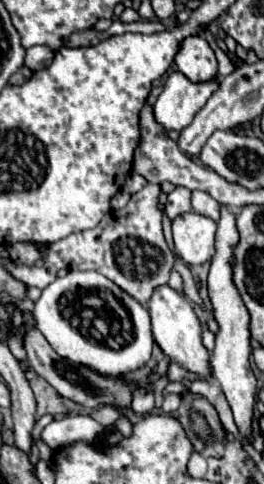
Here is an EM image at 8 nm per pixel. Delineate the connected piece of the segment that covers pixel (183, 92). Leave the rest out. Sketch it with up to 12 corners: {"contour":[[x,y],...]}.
{"contour":[[173,71],[153,105],[167,129],[185,129],[219,87]]}

